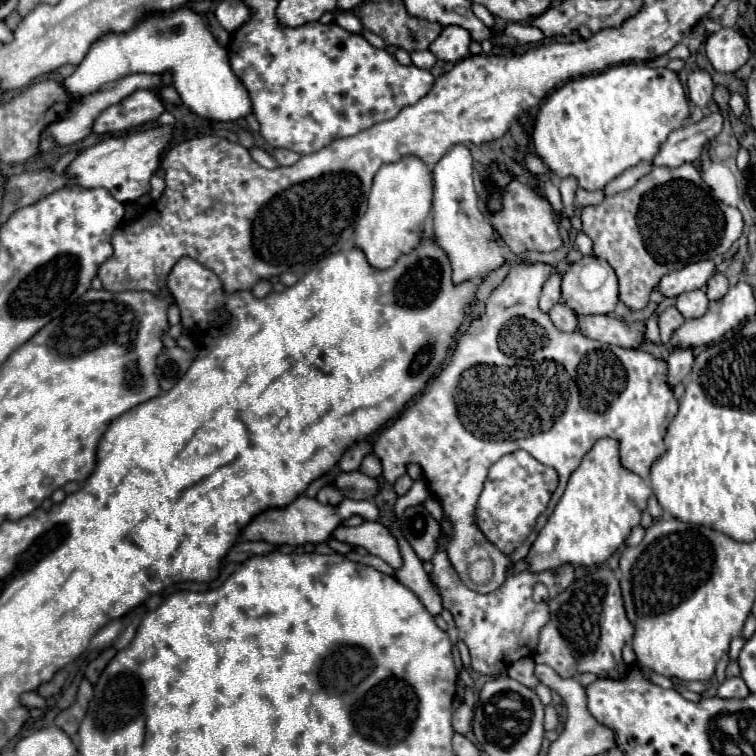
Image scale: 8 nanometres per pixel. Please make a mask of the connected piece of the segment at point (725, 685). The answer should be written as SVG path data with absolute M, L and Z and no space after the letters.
M735 676L735 678L729 678L729 680L723 680L717 688L717 696L719 698L745 698L749 696L749 688L745 686L743 678L741 676Z

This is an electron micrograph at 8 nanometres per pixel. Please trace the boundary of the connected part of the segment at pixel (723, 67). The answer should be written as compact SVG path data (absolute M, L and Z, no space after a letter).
M721 28L719 32L711 34L705 50L717 72L737 72L749 60L749 46L733 28Z

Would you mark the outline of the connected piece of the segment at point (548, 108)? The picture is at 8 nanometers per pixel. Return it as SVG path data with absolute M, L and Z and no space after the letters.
M619 64L599 74L569 80L549 94L535 116L531 140L537 156L557 178L575 176L581 188L603 190L609 180L623 174L625 170L637 166L643 160L651 162L659 150L659 144L669 136L669 132L681 128L687 118L689 104L675 72L667 68L649 68L645 64Z

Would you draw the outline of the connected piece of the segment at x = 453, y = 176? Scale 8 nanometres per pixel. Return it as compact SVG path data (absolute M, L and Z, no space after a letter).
M465 144L453 146L433 168L433 240L451 262L455 284L475 278L481 280L505 264L505 248L481 210L473 208L467 214L457 214L457 204L461 204L461 200L477 200L473 172L475 164Z

